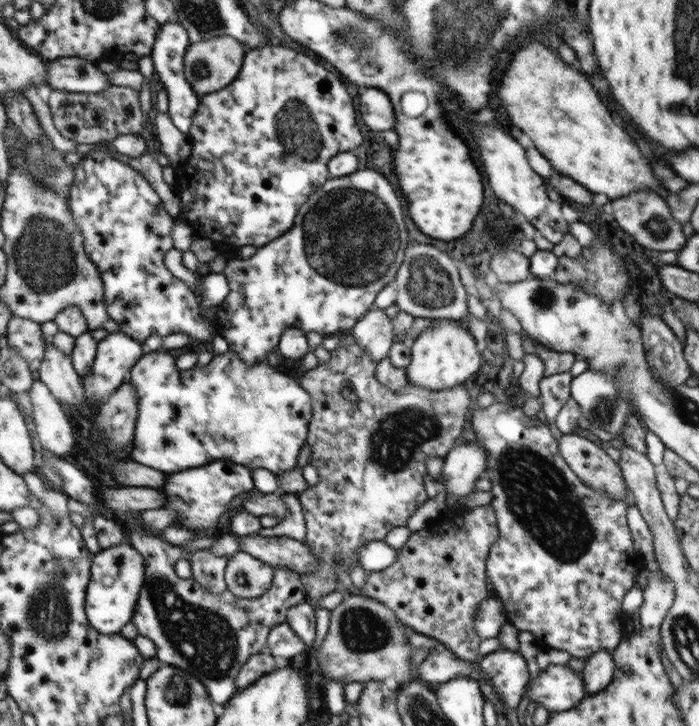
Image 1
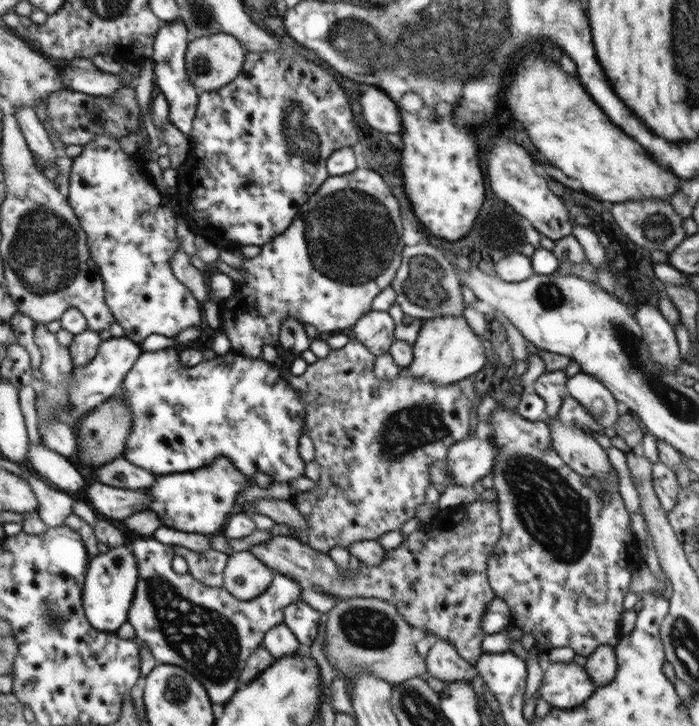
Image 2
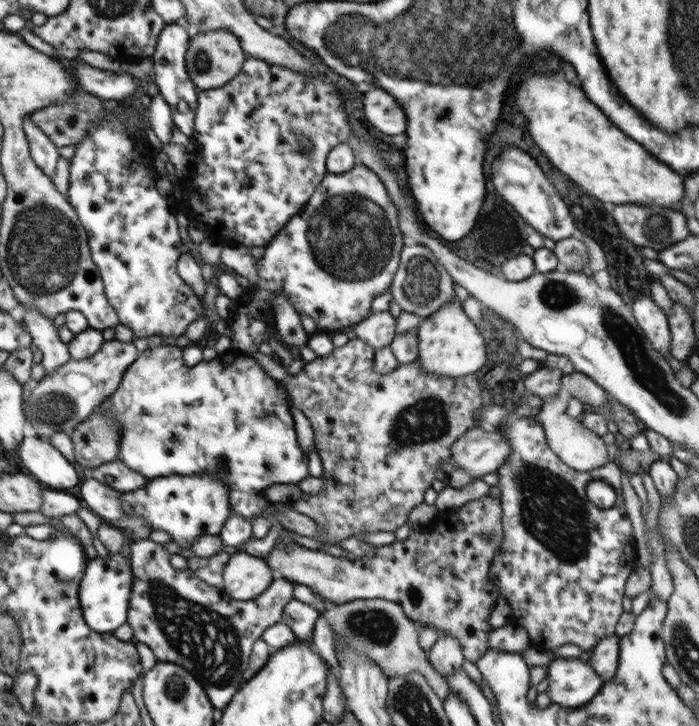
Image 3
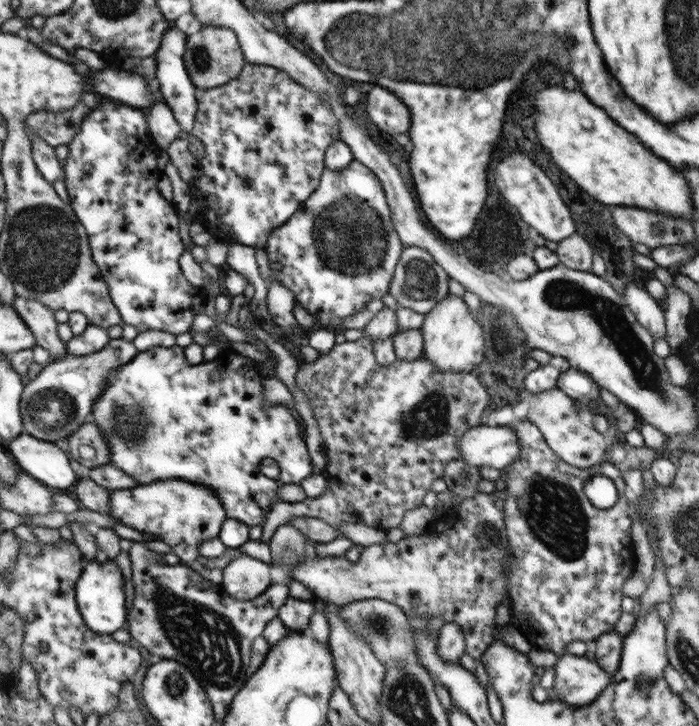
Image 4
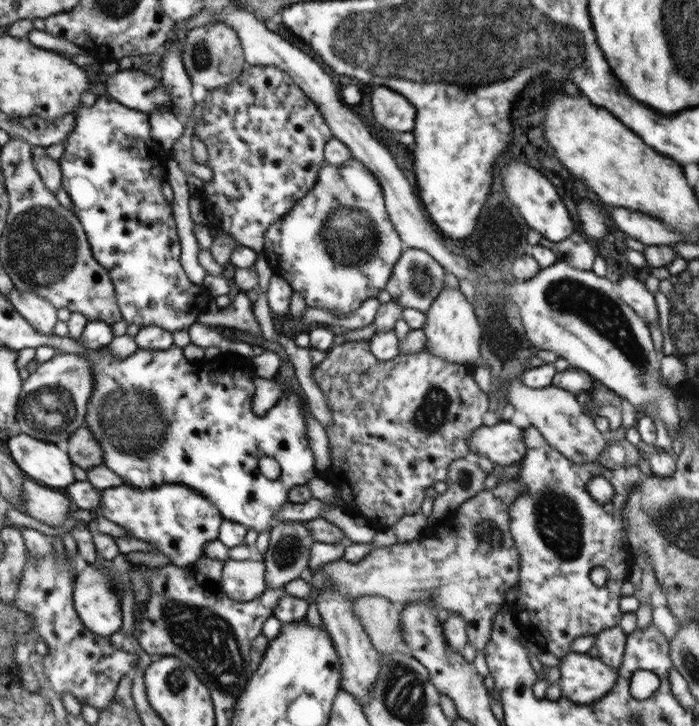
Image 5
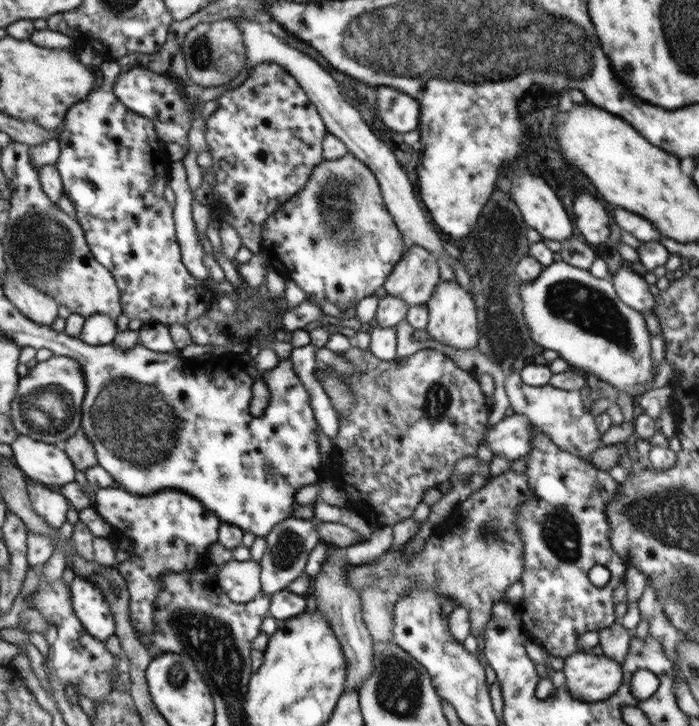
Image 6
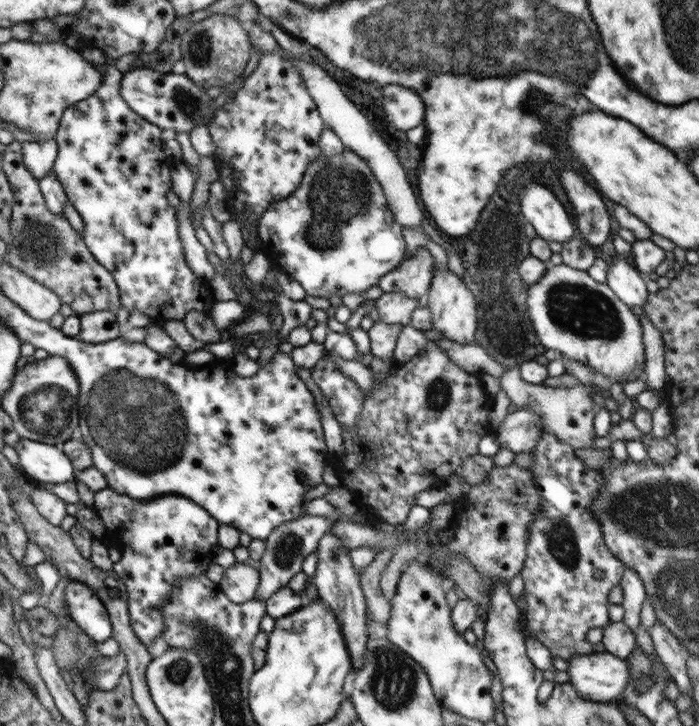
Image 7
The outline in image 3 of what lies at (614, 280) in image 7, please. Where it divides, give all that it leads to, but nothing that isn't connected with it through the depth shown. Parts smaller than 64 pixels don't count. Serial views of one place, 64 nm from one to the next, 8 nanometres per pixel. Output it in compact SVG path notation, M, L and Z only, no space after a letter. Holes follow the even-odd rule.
M638 293L630 305L638 326L644 331L659 356L663 357L667 352L671 352L671 332L667 316L654 303L652 297L650 299Z

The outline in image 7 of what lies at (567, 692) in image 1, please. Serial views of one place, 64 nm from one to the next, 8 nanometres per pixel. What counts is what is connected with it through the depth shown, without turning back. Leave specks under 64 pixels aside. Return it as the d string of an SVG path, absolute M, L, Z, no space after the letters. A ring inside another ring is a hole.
M592 653L588 655L573 656L569 661L567 673L569 682L576 689L578 696L592 702L605 702L620 700L628 682L632 681L626 659L610 653Z

